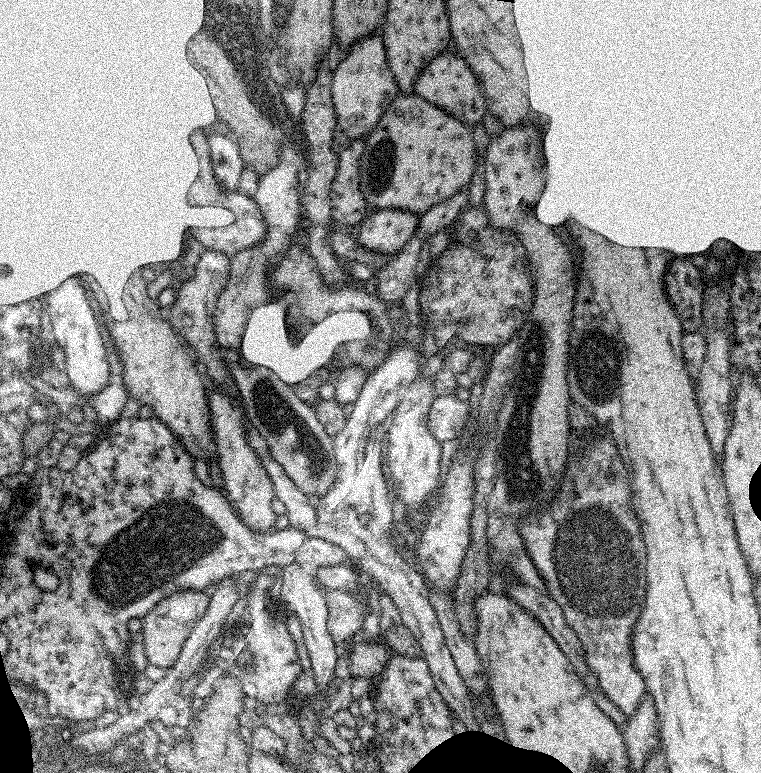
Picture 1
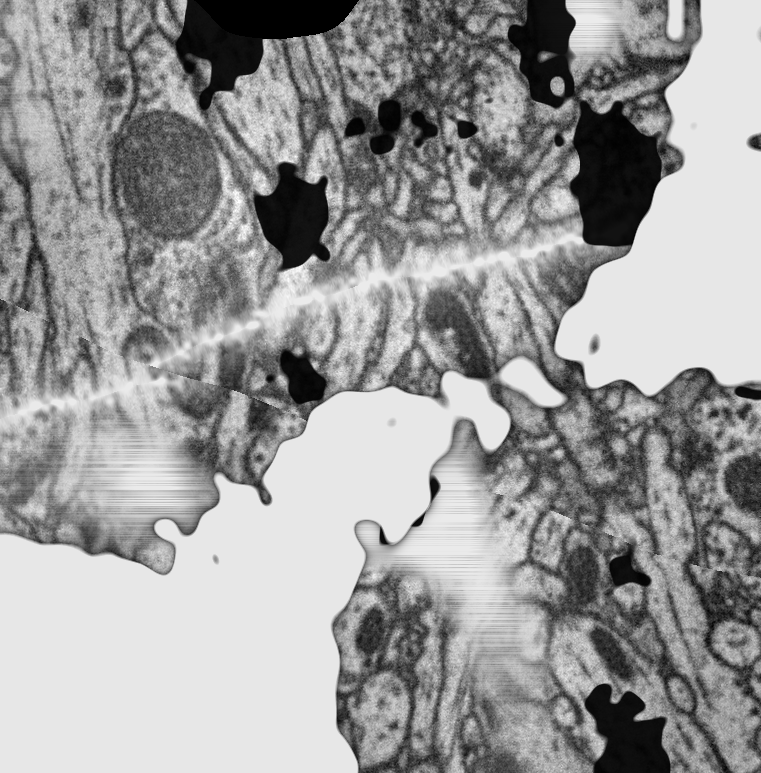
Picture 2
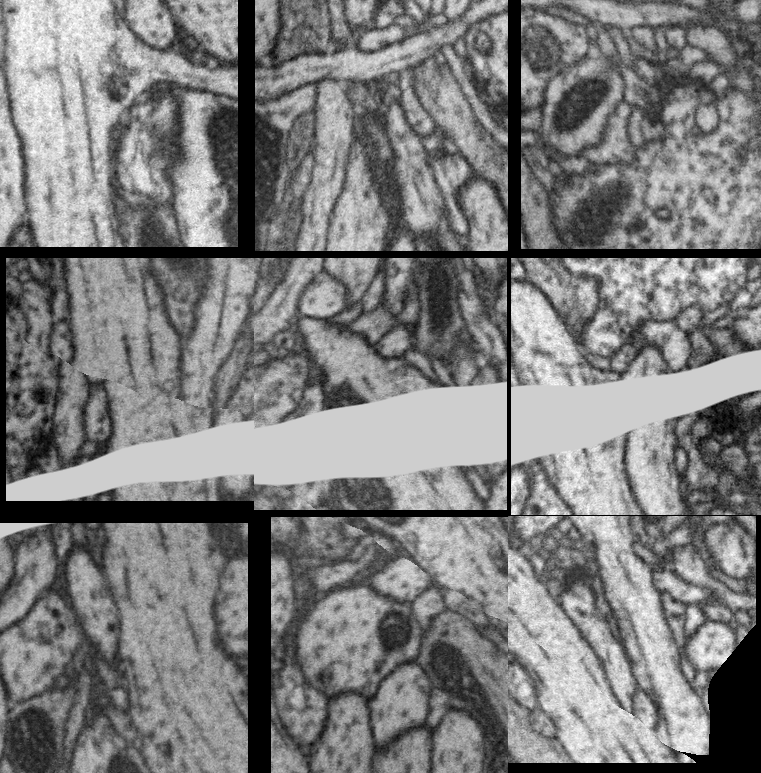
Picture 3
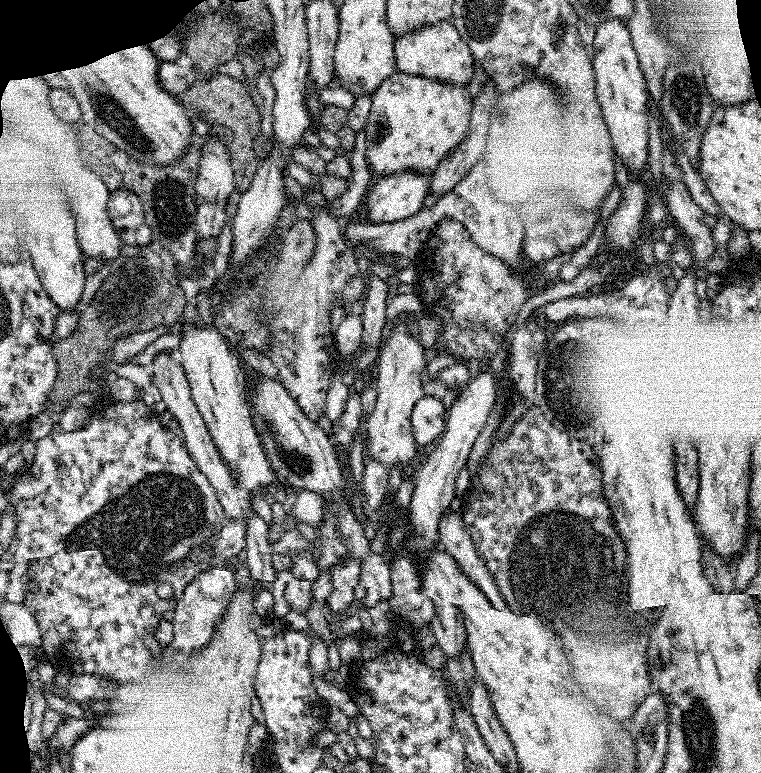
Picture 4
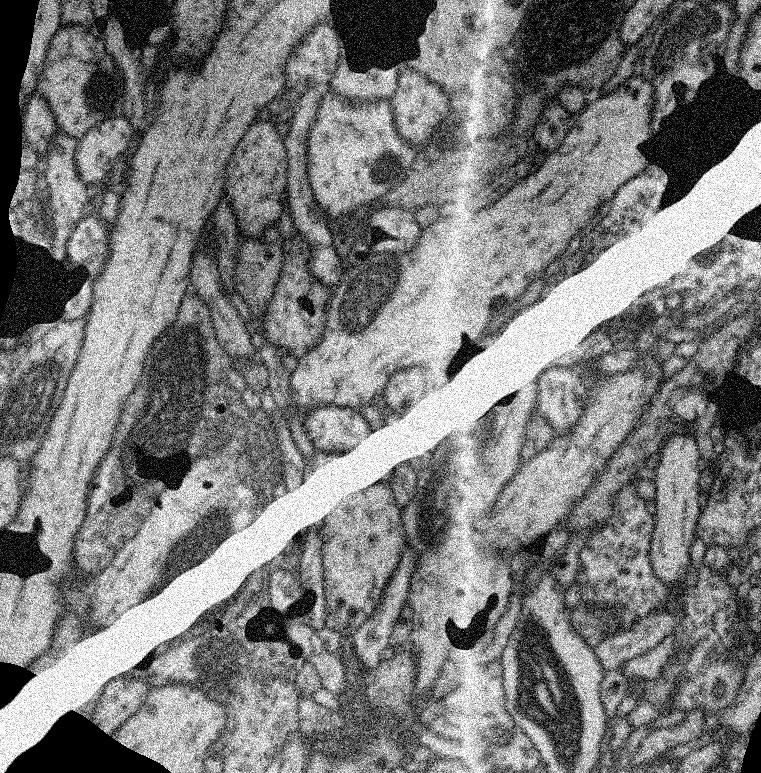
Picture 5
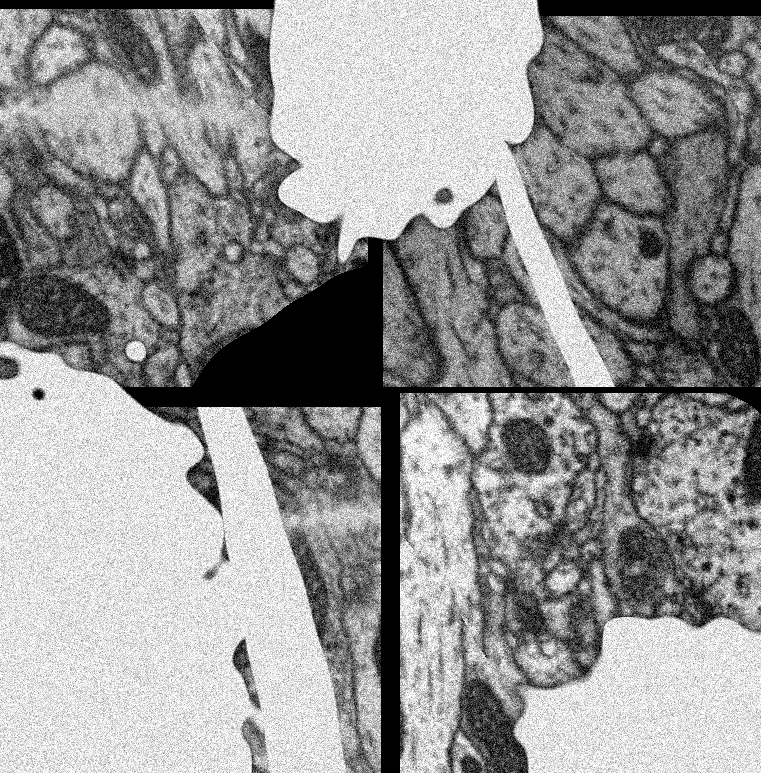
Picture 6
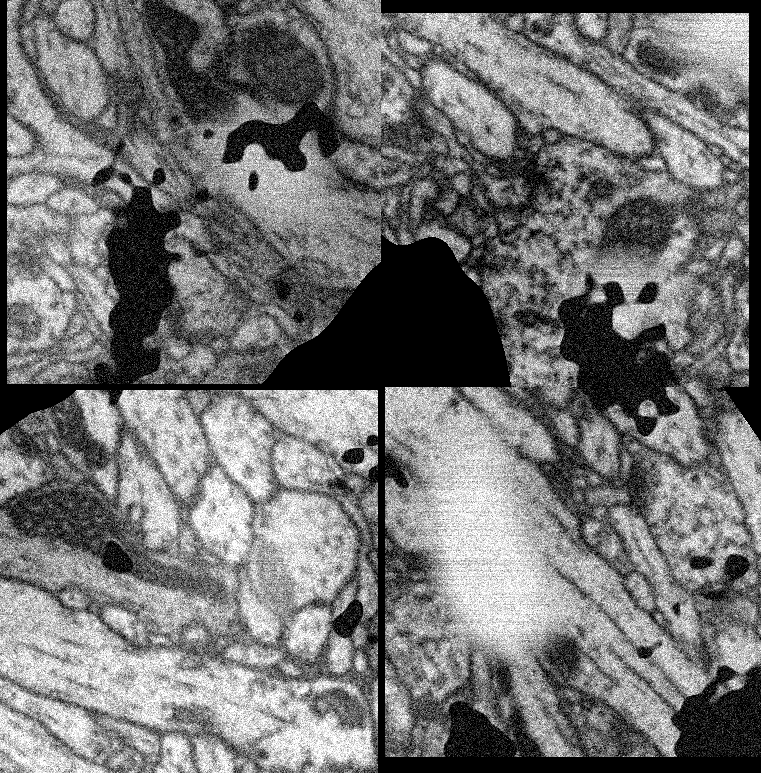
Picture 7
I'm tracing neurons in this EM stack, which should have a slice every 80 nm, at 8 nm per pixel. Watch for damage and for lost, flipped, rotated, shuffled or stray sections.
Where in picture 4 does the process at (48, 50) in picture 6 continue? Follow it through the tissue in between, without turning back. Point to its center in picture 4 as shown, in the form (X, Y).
(428, 419)

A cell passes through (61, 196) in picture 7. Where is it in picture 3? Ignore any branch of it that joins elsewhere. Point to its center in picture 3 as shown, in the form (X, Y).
(416, 115)

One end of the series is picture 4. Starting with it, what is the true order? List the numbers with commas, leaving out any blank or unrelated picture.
4, 2, 1, 7, 3, 5, 6

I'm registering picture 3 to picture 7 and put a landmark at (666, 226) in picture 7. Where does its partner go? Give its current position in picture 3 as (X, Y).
(561, 211)

